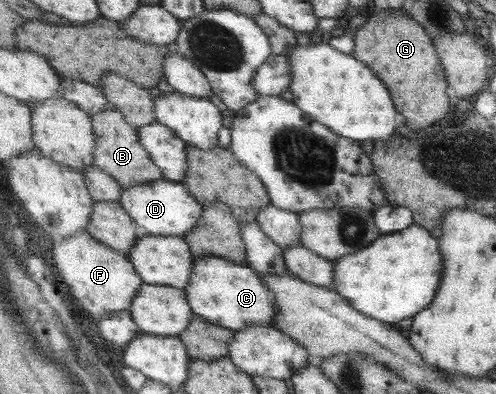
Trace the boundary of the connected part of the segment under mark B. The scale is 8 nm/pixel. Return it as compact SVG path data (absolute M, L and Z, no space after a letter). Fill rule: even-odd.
M109 106L104 111L91 115L91 118L96 136L93 153L95 166L115 177L124 189L164 179L163 171L155 164L147 148L143 146L139 132L128 123L123 112Z

